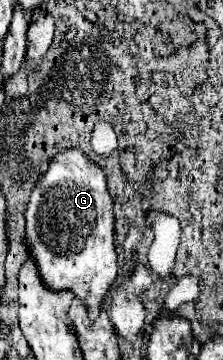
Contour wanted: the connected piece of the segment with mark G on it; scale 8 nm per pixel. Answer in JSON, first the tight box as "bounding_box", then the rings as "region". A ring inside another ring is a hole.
{"bounding_box":[26,149,118,319],"region":[[[64,149],[50,159],[50,167],[42,181],[32,189],[26,209],[26,239],[30,253],[36,257],[42,281],[50,289],[72,289],[74,295],[88,307],[90,319],[96,319],[100,305],[118,275],[114,249],[114,213],[112,197],[106,189],[104,171],[90,161],[82,149]]]}

